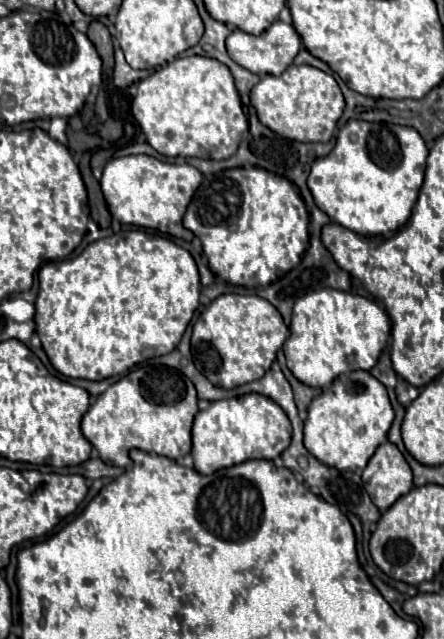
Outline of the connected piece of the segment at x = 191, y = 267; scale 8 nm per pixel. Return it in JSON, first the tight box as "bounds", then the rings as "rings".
{"bounds":[34,230,200,380],"rings":[[[124,230],[124,232],[118,232],[114,236],[108,236],[108,238],[102,238],[102,240],[96,240],[92,242],[80,256],[76,258],[66,258],[66,260],[52,260],[52,262],[46,262],[40,272],[38,272],[38,280],[40,280],[40,290],[38,290],[38,298],[36,298],[36,316],[34,316],[34,322],[36,322],[36,332],[42,340],[42,348],[44,352],[48,354],[50,358],[50,364],[64,376],[68,378],[84,378],[84,380],[104,380],[104,378],[110,378],[110,376],[118,376],[118,374],[124,374],[128,372],[132,366],[148,360],[148,358],[154,358],[154,356],[164,356],[168,352],[172,352],[186,326],[190,324],[196,308],[198,308],[198,298],[200,298],[200,274],[198,274],[198,268],[196,268],[196,262],[194,258],[190,256],[188,250],[184,250],[182,246],[174,244],[172,240],[156,234],[156,232],[150,232],[150,230]]]}

